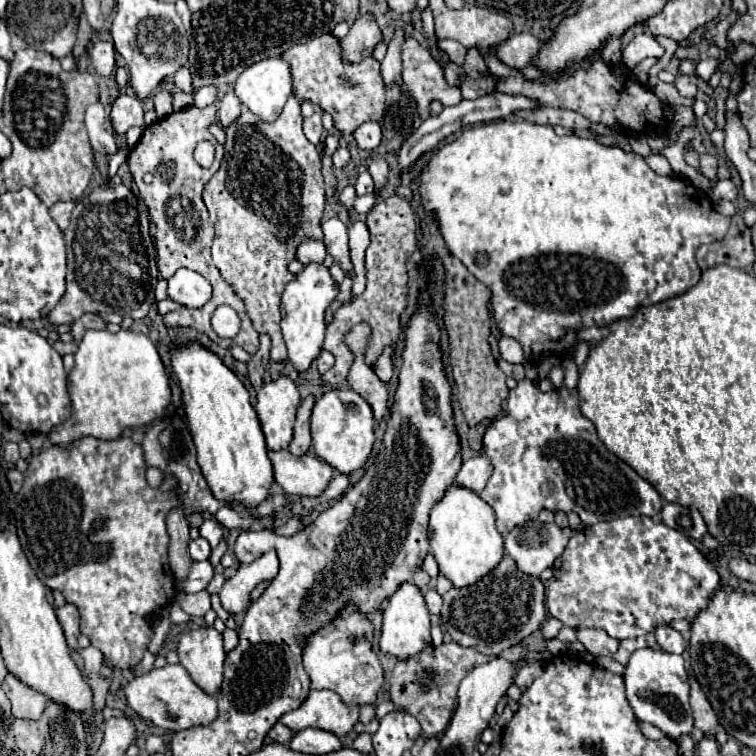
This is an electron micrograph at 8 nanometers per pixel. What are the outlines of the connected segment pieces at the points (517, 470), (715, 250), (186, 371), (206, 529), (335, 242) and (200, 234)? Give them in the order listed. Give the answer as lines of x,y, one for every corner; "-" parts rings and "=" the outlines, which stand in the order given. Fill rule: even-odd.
522,379
508,395
508,413
492,421
484,433
484,453
488,453
494,473
482,489
480,497
492,505
496,513
496,527
502,535
510,533
516,525
522,525
530,519
536,519
542,509
550,511
576,511
584,527
590,527
600,521
614,521
628,515
646,515
654,517
662,509
662,499
656,489
642,479
628,463
618,459
606,449
598,439
596,427
580,413
578,389
560,387
548,393
542,393
532,379
=
736,213
732,217
732,225
722,241
714,241
710,245
702,245
696,253
700,269
710,269
716,265
730,265
736,269
750,267
754,263
754,249
750,241
750,231
744,227
742,217
=
190,341
182,347
170,345
170,365
182,389
182,405
186,411
190,433
198,449
198,465
214,497
226,503
242,501
246,509
260,505
264,499
268,499
268,489
272,487
272,461
268,461
266,441
258,423
258,415
250,405
250,395
246,387
214,351
210,351
208,347
202,347
196,341
=
206,519
206,521
200,525
200,537
204,537
204,539
210,543
210,547
216,549
218,543
222,541
222,537
224,537
224,529
222,529
222,525
220,525
218,521
=
332,217
328,221
322,223
324,229
324,245
326,245
326,253
334,259
334,263
344,271
350,273
350,277
354,277
354,267
350,261
350,251
348,251
348,231
346,225
338,219
=
194,105
182,109
182,111
174,111
170,115
166,115
164,119
154,121
152,125
148,125
140,137
140,141
134,145
134,149
128,155
128,167
130,173
134,177
134,183
138,187
138,197
144,201
144,205
148,207
150,219
156,227
154,233
154,245
156,245
156,255
158,255
158,271
164,279
170,279
180,267
192,269
202,273
212,289
214,295
208,301
208,305
200,307
200,309
178,309
172,311
168,315
164,315
166,325
184,325
184,327
194,327
202,333
206,333
212,341
216,341
222,347
232,347
238,345
244,351
248,351
250,355
254,355
260,347
260,335
258,331
252,327
248,315
244,313
244,303
236,297
236,293
232,293
232,287
224,281
224,277
220,277
220,271
216,269
216,265
210,259
210,243
214,239
214,231
210,229
210,219
208,219
208,211
204,207
202,201
202,189
204,185
210,181
210,177
218,171
222,155
224,155
224,147
214,139
214,135
206,129
210,123
216,121
216,107
208,105
204,109
198,109
-
198,141
210,141
216,149
216,159
212,163
212,167
204,169
194,161
194,147
-
220,305
230,305
240,321
240,333
232,339
222,339
214,333
212,325
210,325
210,317
214,313
216,307

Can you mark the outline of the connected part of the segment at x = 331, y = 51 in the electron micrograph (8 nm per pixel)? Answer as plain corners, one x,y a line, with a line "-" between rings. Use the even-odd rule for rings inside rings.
322,33
312,37
308,43
292,45
282,53
292,71
294,93
302,101
310,101
332,115
334,127
340,133
354,133
366,121
382,121
386,109
384,83
380,77
380,63
374,57
366,57
364,63
346,63
336,37
-
342,77
354,79
354,87
348,87

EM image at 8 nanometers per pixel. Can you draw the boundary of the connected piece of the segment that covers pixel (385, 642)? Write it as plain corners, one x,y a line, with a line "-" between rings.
406,581
398,587
398,591
384,601
384,623
382,623
382,637
380,637
380,649
386,655
394,657
414,657
430,645
430,611
424,601
424,591
416,587
414,583

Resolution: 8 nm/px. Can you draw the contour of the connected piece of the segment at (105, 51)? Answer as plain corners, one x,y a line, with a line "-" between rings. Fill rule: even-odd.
96,41
92,51
92,63
96,67
98,75
112,75
114,67
116,67
116,49
112,41

